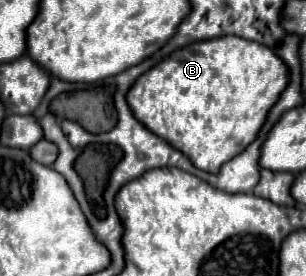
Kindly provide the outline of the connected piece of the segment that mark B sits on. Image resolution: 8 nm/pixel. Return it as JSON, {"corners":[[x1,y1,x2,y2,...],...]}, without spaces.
{"corners":[[222,36,174,50,160,64,136,78,126,94,126,100,134,116,148,130,186,154,196,168,218,172,224,162,240,154,256,138,258,128,262,126,270,106,278,100,286,82,286,66,270,48,258,42,246,42,244,38]]}

